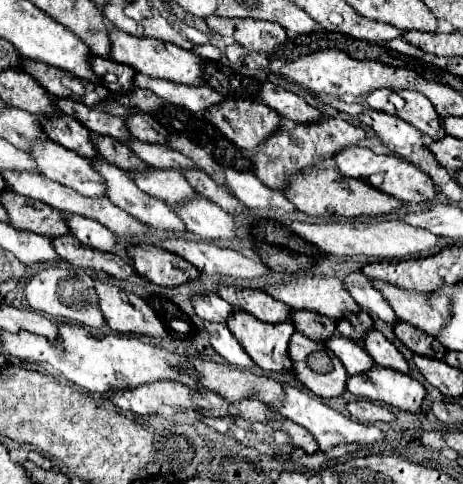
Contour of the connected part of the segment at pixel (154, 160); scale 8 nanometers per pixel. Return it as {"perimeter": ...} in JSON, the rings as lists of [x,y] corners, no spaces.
{"perimeter":[[[132,138],[132,142],[128,142],[128,146],[148,166],[154,166],[154,168],[174,168],[174,170],[192,168],[192,162],[188,162],[188,158],[184,158],[184,154],[172,150],[166,144],[148,144],[148,142]]]}

